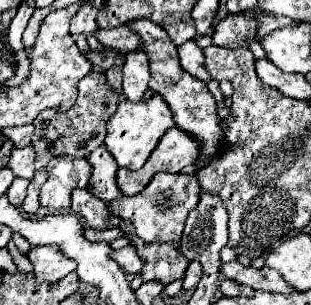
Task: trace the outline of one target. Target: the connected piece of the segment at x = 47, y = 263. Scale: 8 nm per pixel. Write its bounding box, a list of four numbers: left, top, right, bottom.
[27,245,77,283]

